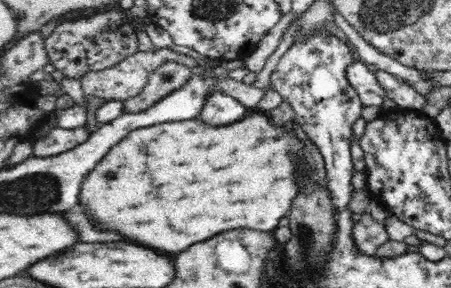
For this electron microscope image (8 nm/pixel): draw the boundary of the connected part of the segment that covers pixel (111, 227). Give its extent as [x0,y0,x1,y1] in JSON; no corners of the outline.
[80,111,304,253]

